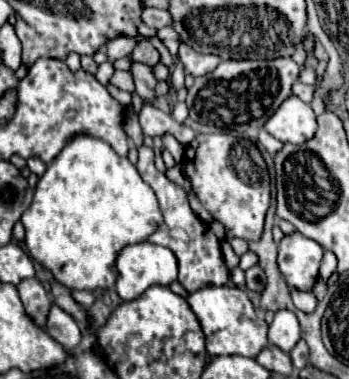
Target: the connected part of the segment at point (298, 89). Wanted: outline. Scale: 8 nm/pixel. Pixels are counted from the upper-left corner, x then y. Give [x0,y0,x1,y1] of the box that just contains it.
[292,83,316,103]

